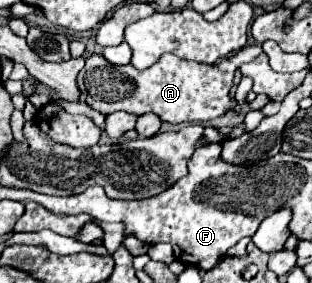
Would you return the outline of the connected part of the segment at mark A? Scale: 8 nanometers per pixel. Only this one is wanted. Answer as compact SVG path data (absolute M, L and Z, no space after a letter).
M246 46L244 50L240 50L238 54L216 62L214 66L206 66L200 62L188 62L182 60L174 54L164 54L154 66L146 68L146 70L136 70L132 64L126 66L114 66L110 62L106 62L104 56L100 54L92 54L90 58L86 58L86 66L80 70L78 74L78 86L80 92L84 96L84 100L88 102L90 108L102 112L102 114L110 114L116 112L118 108L130 108L130 114L140 116L146 112L154 112L156 116L160 116L164 122L172 122L172 124L180 124L180 122L198 122L198 120L214 120L224 116L228 110L232 110L236 106L236 102L230 98L230 88L234 82L234 72L246 64L252 62L256 56L262 54L260 46Z

